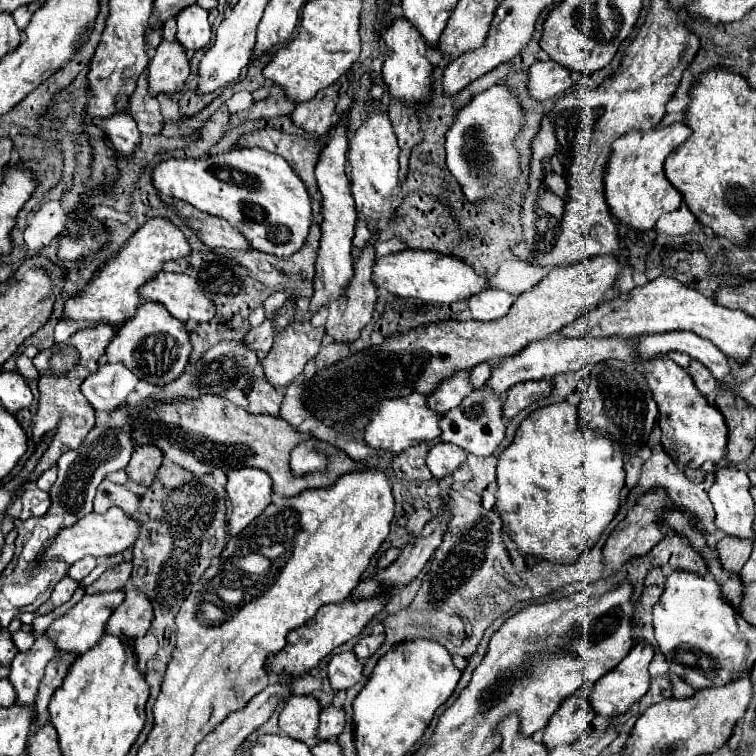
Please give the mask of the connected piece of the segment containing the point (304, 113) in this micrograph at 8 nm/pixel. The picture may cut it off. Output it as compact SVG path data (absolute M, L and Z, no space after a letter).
M335 83L331 87L321 89L313 99L305 103L297 103L295 111L291 113L293 123L317 137L327 135L333 123L333 111L335 111L337 97L339 97L339 85Z

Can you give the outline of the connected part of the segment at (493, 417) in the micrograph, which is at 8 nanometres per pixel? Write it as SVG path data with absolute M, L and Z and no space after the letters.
M477 389L467 399L463 399L461 405L457 405L453 411L447 411L441 419L441 441L453 443L461 447L467 453L473 453L477 457L489 457L499 447L499 443L505 437L505 421L501 415L501 403L503 399L493 399L493 395L485 395L485 391Z

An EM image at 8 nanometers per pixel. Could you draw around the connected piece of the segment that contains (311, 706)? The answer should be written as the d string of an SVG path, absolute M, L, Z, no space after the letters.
M295 695L289 697L285 709L279 715L279 729L281 733L299 739L303 743L317 741L317 727L319 727L319 703L311 695Z

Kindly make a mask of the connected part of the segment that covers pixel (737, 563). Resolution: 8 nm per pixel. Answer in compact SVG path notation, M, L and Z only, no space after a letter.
M725 535L719 543L717 543L717 551L719 551L719 561L721 565L731 571L731 573L741 573L741 567L745 565L745 561L751 555L751 547L753 547L755 539L737 539L731 535Z

